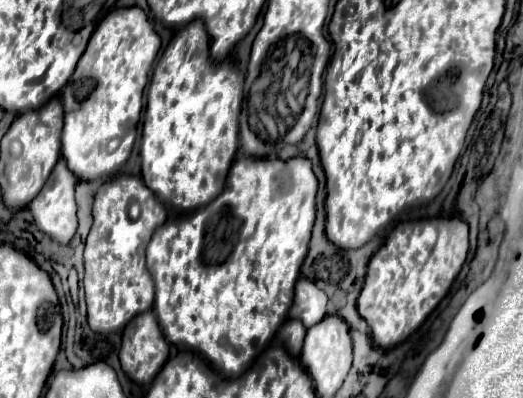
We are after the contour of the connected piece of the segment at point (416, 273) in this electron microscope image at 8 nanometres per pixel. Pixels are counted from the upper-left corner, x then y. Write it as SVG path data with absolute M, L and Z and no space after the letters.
M459 217L399 221L371 257L359 295L359 313L371 327L373 343L391 349L413 333L447 295L469 251L469 229Z

